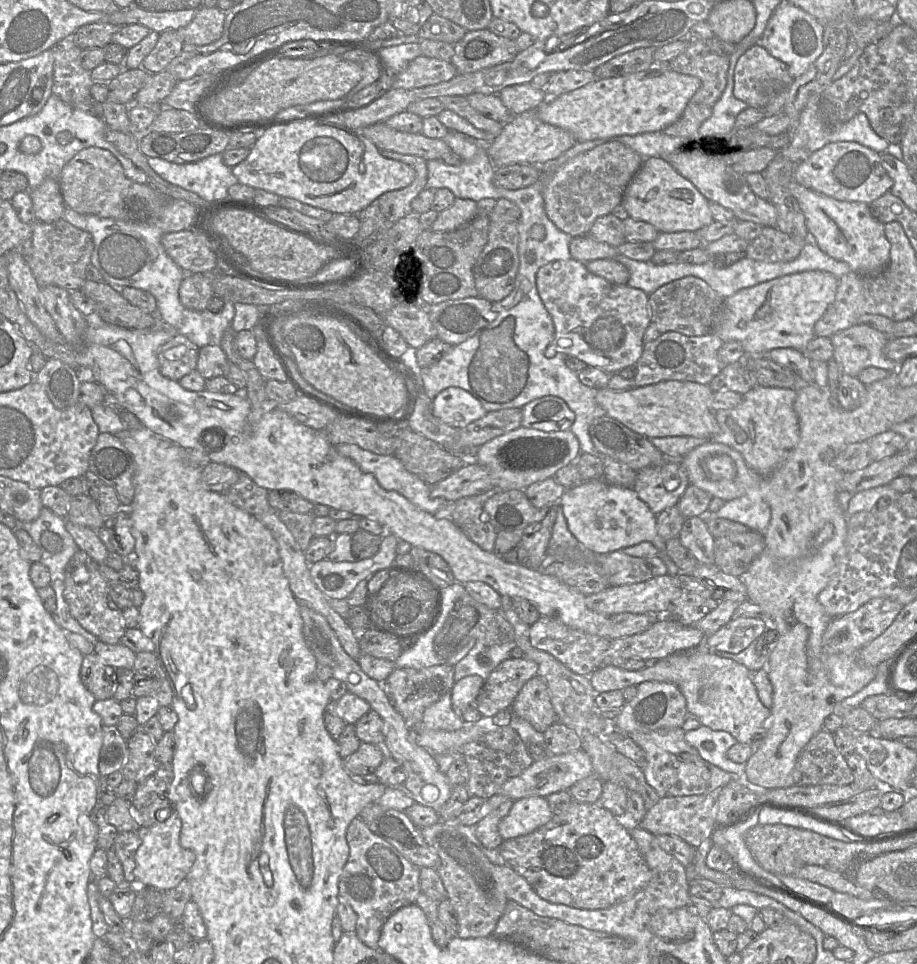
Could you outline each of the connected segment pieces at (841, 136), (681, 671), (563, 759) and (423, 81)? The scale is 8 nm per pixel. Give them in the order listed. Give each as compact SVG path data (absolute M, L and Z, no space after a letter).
M858 113L838 128L832 128L829 142L853 141L877 153L886 152L888 141L880 137L871 127L866 114Z
M684 651L657 660L645 669L623 670L615 665L602 665L590 676L598 693L624 690L646 681L668 682L677 685L686 699L689 715L712 730L729 732L738 743L757 746L765 737L771 710L760 701L752 681L752 672L744 665L722 658L715 652Z
M583 749L566 754L547 755L541 760L534 761L520 775L509 779L499 793L514 801L531 796L546 798L552 793L568 791L576 782L593 774L592 761Z
M419 56L412 60L407 68L396 74L393 88L421 88L451 80L457 75L457 69L448 61Z

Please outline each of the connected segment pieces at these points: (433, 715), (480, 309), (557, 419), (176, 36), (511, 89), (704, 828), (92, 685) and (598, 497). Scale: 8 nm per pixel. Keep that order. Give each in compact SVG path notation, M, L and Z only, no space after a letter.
M447 692L423 712L423 727L428 730L455 731L464 725L464 721L453 709L451 692Z
M481 297L447 300L427 306L437 337L456 346L497 318L492 303Z
M544 396L530 401L522 408L522 426L542 431L571 430L575 413L556 396Z
M177 30L160 33L153 50L144 58L142 67L151 74L165 71L170 62L183 50L184 41Z
M531 83L505 87L498 96L512 116L537 110L548 100L545 89L536 89Z
M715 793L673 796L660 798L656 805L646 811L638 827L653 835L675 835L694 848L711 842L711 836L716 828L717 800Z
M95 651L84 655L80 670L81 680L96 700L113 697L115 669L117 668L106 664Z
M592 479L566 489L559 505L567 520L570 532L590 551L608 553L630 547L641 542L651 542L658 550L667 574L676 576L679 568L665 550L665 540L657 533L656 515L643 502L633 488L616 486L604 479Z

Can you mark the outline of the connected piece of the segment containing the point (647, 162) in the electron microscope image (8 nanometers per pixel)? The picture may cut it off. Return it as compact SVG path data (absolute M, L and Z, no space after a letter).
M659 157L644 159L641 168L627 186L621 205L630 217L652 224L661 233L696 232L714 222L708 199L693 183Z

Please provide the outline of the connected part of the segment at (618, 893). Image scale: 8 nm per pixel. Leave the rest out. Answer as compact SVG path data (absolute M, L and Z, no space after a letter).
M573 801L565 812L554 815L547 824L536 831L503 840L498 850L504 863L524 877L542 899L578 909L611 907L643 889L652 877L637 843L626 827L625 819L615 817L599 803Z

